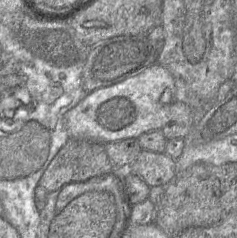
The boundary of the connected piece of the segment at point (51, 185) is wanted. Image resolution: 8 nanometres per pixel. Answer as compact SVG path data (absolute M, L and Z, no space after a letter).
M69 139L45 169L39 185L52 192L69 183L85 182L106 174L118 175L105 146L82 139Z

